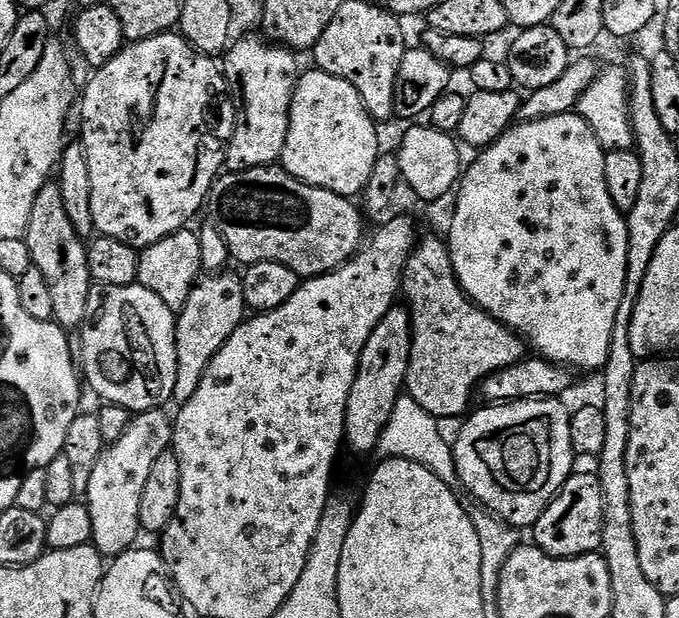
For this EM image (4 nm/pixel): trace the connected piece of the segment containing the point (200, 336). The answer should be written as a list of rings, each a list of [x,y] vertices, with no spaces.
[[[232,270],[205,275],[197,280],[190,290],[190,298],[186,298],[186,306],[182,306],[176,318],[176,361],[178,374],[174,382],[173,401],[177,405],[190,402],[194,398],[194,390],[198,390],[200,380],[206,374],[214,354],[226,346],[230,334],[238,330],[238,326],[246,319],[242,279]]]

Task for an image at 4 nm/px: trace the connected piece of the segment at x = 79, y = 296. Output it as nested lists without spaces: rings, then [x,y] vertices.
[[[49,182],[42,186],[42,190],[38,190],[38,198],[34,198],[34,210],[30,210],[26,239],[30,246],[32,267],[42,270],[42,278],[46,278],[46,287],[54,302],[52,320],[65,330],[79,329],[86,318],[86,302],[94,281],[90,274],[85,241],[76,233],[74,224],[66,215],[59,183]]]

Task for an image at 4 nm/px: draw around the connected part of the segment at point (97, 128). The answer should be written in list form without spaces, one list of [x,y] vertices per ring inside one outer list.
[[[175,31],[163,32],[160,36],[137,40],[121,48],[119,54],[110,58],[102,67],[91,73],[88,85],[83,85],[82,95],[78,100],[78,116],[80,112],[80,136],[88,150],[88,165],[90,166],[90,214],[94,214],[94,229],[99,235],[118,238],[118,242],[126,242],[137,250],[149,248],[154,242],[166,238],[180,229],[189,227],[196,215],[201,215],[205,207],[208,191],[217,176],[225,167],[224,155],[228,152],[228,143],[236,129],[236,113],[238,104],[235,99],[228,97],[230,85],[224,78],[221,65],[211,56],[197,52],[183,36]]]

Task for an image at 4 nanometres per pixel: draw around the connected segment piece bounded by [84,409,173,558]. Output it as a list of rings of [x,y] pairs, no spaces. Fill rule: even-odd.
[[[161,409],[137,413],[128,424],[128,428],[123,432],[122,438],[113,441],[98,458],[98,463],[94,466],[94,471],[90,474],[90,486],[85,494],[88,505],[88,513],[91,520],[91,543],[99,550],[100,555],[105,558],[115,558],[123,552],[133,547],[137,543],[137,536],[141,533],[138,510],[141,508],[142,487],[146,486],[146,481],[150,478],[151,467],[160,454],[169,451],[172,443],[171,419],[167,418],[166,412]]]

